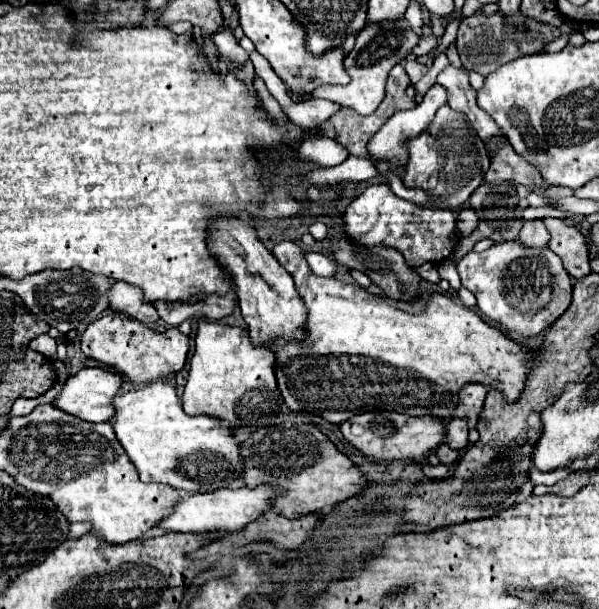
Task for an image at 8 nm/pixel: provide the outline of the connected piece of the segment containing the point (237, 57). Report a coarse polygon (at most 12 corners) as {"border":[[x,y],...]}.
{"border":[[231,29],[211,39],[227,61],[243,65],[249,59]]}

